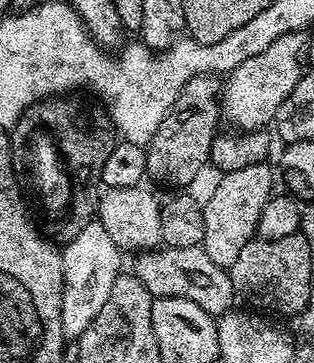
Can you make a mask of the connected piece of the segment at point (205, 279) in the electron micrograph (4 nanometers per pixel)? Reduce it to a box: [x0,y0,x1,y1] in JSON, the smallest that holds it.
[133,246,236,318]

